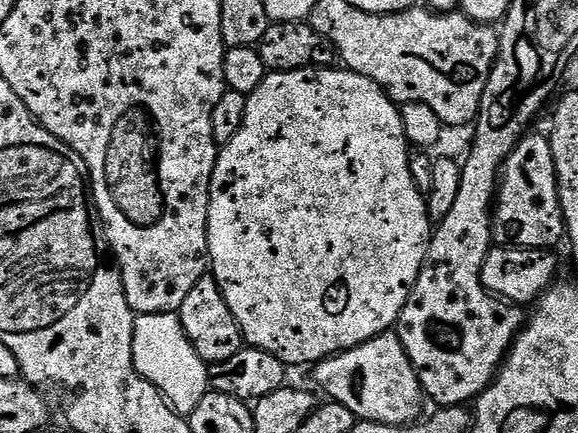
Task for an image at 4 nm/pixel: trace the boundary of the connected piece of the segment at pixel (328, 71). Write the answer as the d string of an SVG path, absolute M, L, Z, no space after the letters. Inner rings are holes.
M315 67L287 73L267 72L260 87L256 87L256 91L246 98L244 123L240 123L240 131L236 131L230 142L219 148L218 162L210 184L209 272L224 295L224 303L228 303L228 311L236 315L243 342L249 348L270 352L286 367L313 367L319 361L347 353L349 349L393 330L398 324L404 303L408 303L408 295L420 275L422 264L426 262L426 250L430 248L432 236L432 222L426 210L426 198L423 190L418 190L414 173L410 170L412 149L404 135L399 106L372 79L359 73L351 73L345 67L334 68Z

